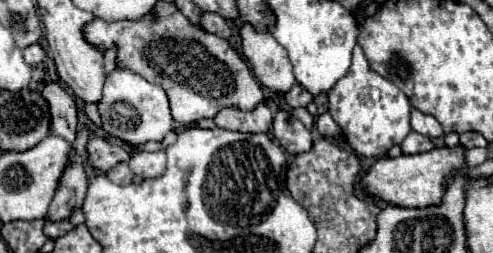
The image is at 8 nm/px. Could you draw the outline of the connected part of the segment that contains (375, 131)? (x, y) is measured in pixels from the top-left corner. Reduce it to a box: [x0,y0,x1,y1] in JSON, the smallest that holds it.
[329,45,411,159]

